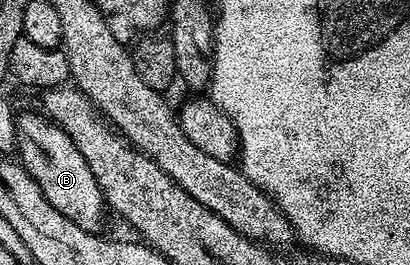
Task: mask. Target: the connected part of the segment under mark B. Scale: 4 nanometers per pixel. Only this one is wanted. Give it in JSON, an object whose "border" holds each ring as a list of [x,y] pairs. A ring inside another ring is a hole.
{"border":[[[21,111],[17,115],[16,148],[20,152],[19,163],[36,179],[46,194],[46,200],[54,206],[54,210],[58,210],[58,214],[70,218],[70,222],[74,222],[74,226],[82,226],[82,230],[99,233],[104,224],[100,215],[106,212],[106,205],[96,176],[71,138],[47,116],[36,112]]]}

